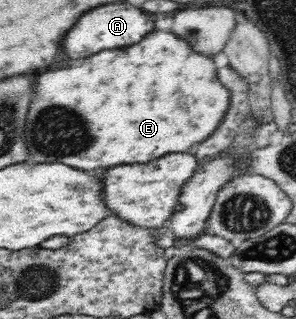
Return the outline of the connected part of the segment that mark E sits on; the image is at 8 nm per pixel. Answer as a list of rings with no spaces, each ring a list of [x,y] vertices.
[[[155,31],[155,33],[149,33],[141,43],[137,43],[133,47],[107,49],[103,53],[87,57],[79,67],[67,67],[67,69],[43,73],[37,79],[35,97],[31,99],[31,105],[27,111],[27,119],[23,125],[23,140],[27,146],[27,155],[33,159],[33,163],[65,163],[65,165],[81,167],[81,169],[109,169],[115,165],[147,163],[147,161],[159,159],[161,155],[167,155],[167,153],[183,153],[183,151],[188,151],[192,145],[207,139],[217,129],[227,107],[229,107],[229,90],[217,81],[217,68],[213,60],[191,51],[185,41],[181,41],[179,37],[175,37],[169,31]]]

